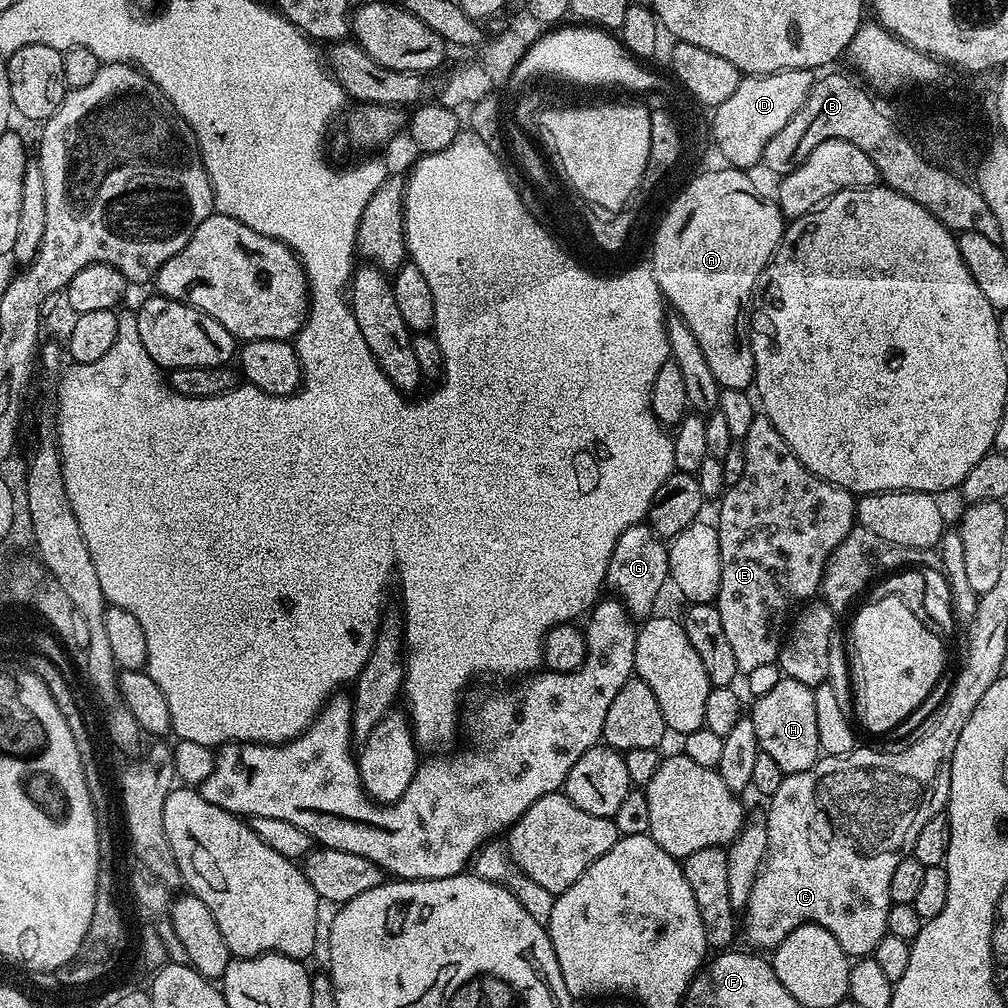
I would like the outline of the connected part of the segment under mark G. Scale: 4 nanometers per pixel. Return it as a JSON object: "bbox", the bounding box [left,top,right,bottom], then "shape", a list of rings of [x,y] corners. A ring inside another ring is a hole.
{"bbox":[605,522,669,618],"shape":[[[641,522],[628,527],[625,534],[618,538],[607,567],[605,587],[612,590],[624,605],[630,616],[644,618],[653,613],[653,608],[664,584],[669,581],[669,556],[667,543],[651,526]]]}

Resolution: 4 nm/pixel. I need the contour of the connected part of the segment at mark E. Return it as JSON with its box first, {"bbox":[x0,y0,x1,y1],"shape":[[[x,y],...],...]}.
{"bbox":[714,414,857,674],"shape":[[[757,414],[754,422],[750,422],[750,431],[747,432],[742,443],[746,450],[746,471],[742,474],[742,478],[738,478],[738,482],[727,485],[726,491],[719,497],[720,517],[715,517],[714,520],[718,534],[718,546],[722,554],[722,582],[718,586],[718,594],[714,603],[718,614],[722,614],[722,627],[726,629],[726,639],[729,640],[730,647],[734,650],[737,673],[746,674],[750,670],[755,670],[757,666],[777,663],[782,637],[786,632],[784,615],[792,607],[795,609],[801,602],[811,601],[815,597],[812,595],[820,592],[820,584],[824,581],[824,568],[828,564],[830,554],[840,545],[842,538],[846,538],[846,534],[850,534],[850,530],[856,524],[857,497],[846,491],[845,488],[836,488],[830,482],[818,478],[810,470],[806,470],[806,466],[802,466],[802,462],[798,462],[794,450],[790,450],[790,446],[786,446],[782,434],[778,434],[778,430],[774,430],[774,422],[770,422],[768,416]]]}

